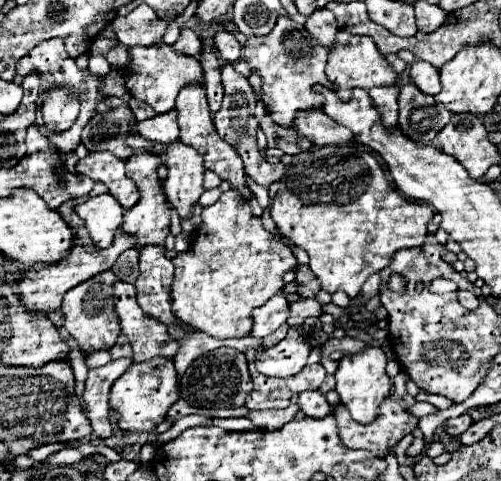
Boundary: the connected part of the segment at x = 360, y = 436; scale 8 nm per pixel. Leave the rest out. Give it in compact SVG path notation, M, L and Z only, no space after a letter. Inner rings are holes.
M388 397L388 399L384 399L384 401L380 403L380 413L376 415L376 421L372 421L372 425L360 425L360 423L356 423L356 421L350 417L348 409L346 409L342 403L334 405L332 415L334 415L334 419L336 419L340 439L342 439L342 443L344 443L346 447L350 447L350 449L368 449L368 451L370 451L372 455L376 455L376 457L384 457L406 433L412 433L414 427L418 425L418 417L414 417L412 413L408 413L408 411L406 411L396 399L392 399L392 397Z

